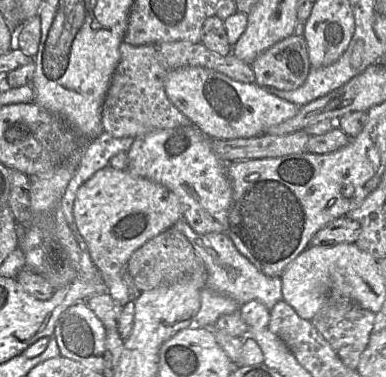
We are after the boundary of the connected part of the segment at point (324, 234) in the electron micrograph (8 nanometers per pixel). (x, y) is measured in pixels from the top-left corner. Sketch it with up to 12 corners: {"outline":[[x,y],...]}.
{"outline":[[334,219],[312,237],[309,246],[355,243],[359,222]]}

